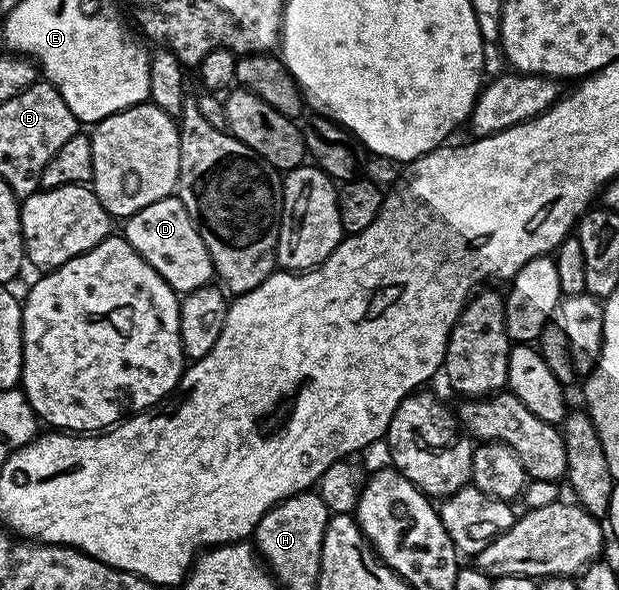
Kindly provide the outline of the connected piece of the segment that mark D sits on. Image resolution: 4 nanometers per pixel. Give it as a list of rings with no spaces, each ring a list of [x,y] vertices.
[[[179,197],[153,200],[149,208],[141,208],[141,212],[126,219],[122,226],[122,237],[171,285],[172,290],[184,295],[202,286],[212,285],[215,265],[209,256],[209,248],[205,248],[201,232],[197,232]]]

